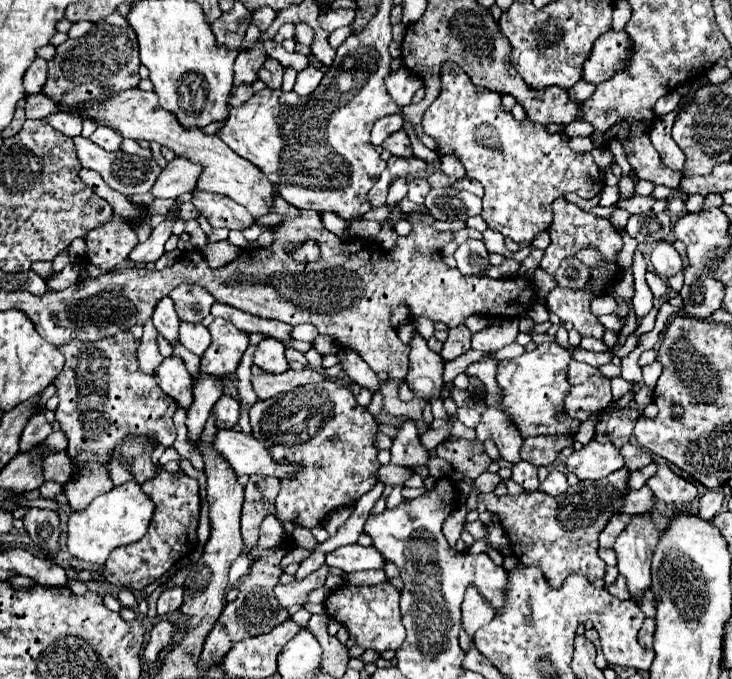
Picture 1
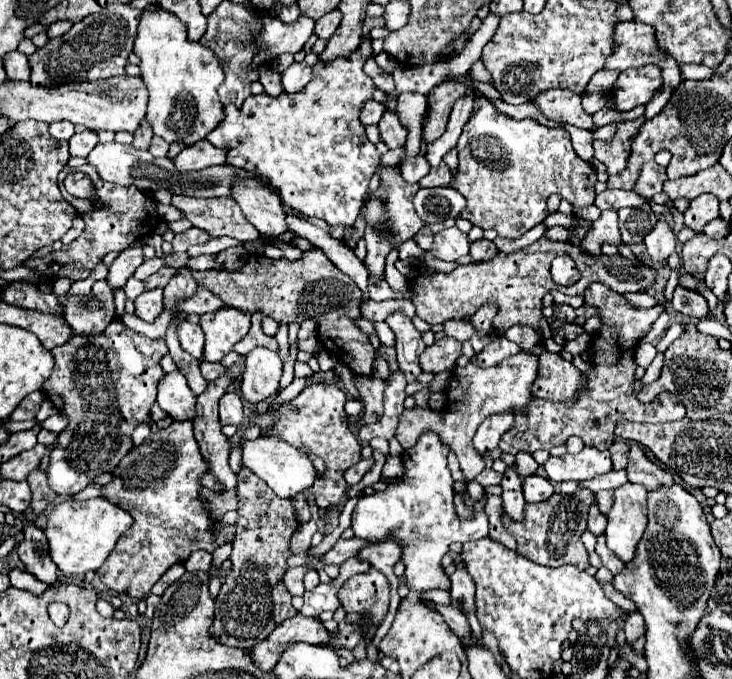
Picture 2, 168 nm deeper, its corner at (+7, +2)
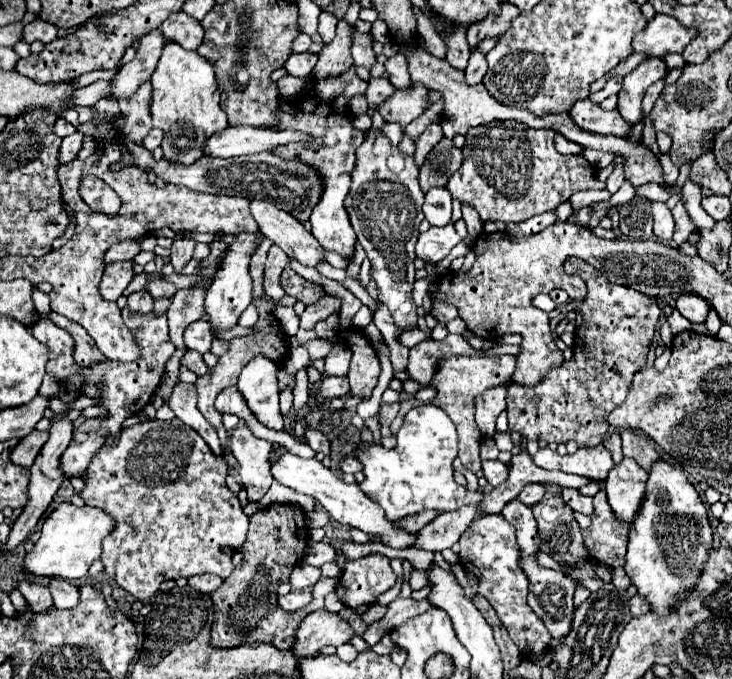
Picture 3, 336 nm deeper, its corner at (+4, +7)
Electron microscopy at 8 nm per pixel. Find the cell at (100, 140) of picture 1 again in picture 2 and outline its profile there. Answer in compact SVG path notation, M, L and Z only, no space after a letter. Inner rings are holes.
M90 130L78 132L70 138L70 154L86 158L96 144L98 144L98 134L96 132L90 132Z

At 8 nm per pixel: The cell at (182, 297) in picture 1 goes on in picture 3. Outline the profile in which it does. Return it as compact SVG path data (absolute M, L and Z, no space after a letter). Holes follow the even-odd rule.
M179 237L173 241L171 263L177 273L181 273L181 269L187 265L187 261L193 257L193 249L195 249L195 241L191 237Z

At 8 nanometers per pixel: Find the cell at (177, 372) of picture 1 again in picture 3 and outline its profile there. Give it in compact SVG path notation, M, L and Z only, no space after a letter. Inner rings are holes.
M179 381L179 383L173 387L169 407L173 409L173 413L175 413L177 419L181 419L185 425L193 427L193 429L205 439L205 443L211 447L211 451L213 451L217 457L223 457L223 455L225 455L223 447L219 445L219 437L217 437L215 429L205 421L205 417L203 417L201 411L197 409L195 385L189 385L189 383L181 383L181 381Z

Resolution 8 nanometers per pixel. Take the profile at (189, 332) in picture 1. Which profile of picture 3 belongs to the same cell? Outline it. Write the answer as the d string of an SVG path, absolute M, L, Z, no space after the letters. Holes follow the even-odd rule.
M195 321L185 329L185 345L187 349L195 349L199 353L207 353L211 349L213 333L207 321Z

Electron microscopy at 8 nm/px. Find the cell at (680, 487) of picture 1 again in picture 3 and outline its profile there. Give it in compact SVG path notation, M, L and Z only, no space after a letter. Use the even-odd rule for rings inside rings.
M625 429L621 431L621 441L623 441L623 455L633 457L643 469L651 469L651 465L659 459L659 453L655 451L653 443L647 437L637 435L639 431Z

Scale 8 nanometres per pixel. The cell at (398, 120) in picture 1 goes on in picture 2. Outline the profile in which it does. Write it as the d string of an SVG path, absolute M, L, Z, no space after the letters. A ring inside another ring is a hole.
M370 100L370 102L366 102L366 104L364 104L364 110L362 110L362 114L360 114L360 120L362 120L362 124L364 124L364 126L378 124L378 122L380 122L380 118L384 116L384 112L386 112L386 108L384 108L380 102Z

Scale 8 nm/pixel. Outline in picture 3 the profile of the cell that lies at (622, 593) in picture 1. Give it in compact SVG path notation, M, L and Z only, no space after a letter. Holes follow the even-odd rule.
M603 489L593 497L593 513L589 529L583 529L583 543L587 547L589 559L605 563L607 567L625 565L629 523L623 523L611 513Z

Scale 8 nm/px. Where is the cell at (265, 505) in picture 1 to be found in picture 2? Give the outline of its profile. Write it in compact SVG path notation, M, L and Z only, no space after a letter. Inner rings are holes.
M248 468L238 472L238 520L234 534L234 550L230 556L232 570L226 576L220 594L216 596L216 616L210 626L210 634L224 646L252 648L264 640L280 622L296 616L298 612L290 604L290 594L282 584L282 576L288 570L286 560L290 556L290 536L298 528L292 500L282 500L272 494L272 488L264 484Z

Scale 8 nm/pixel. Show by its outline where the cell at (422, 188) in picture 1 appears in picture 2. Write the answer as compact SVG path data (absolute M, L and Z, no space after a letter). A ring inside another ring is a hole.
M418 156L418 158L412 158L412 160L406 160L404 166L400 166L400 174L402 178L408 182L408 184L418 184L420 178L424 178L428 174L430 166L426 162L424 156Z

